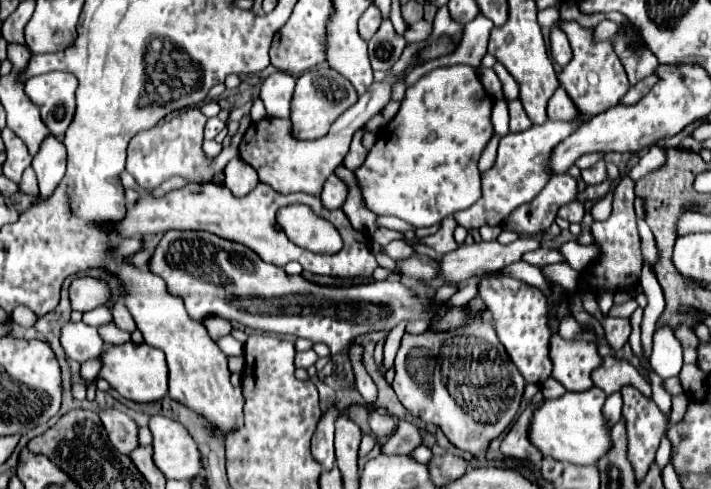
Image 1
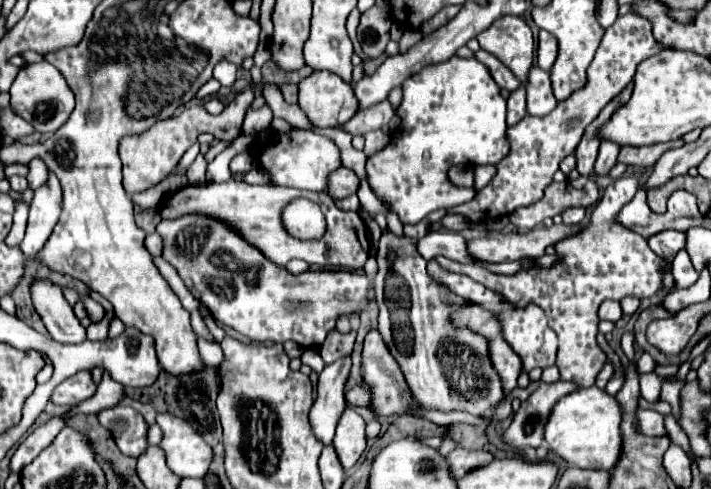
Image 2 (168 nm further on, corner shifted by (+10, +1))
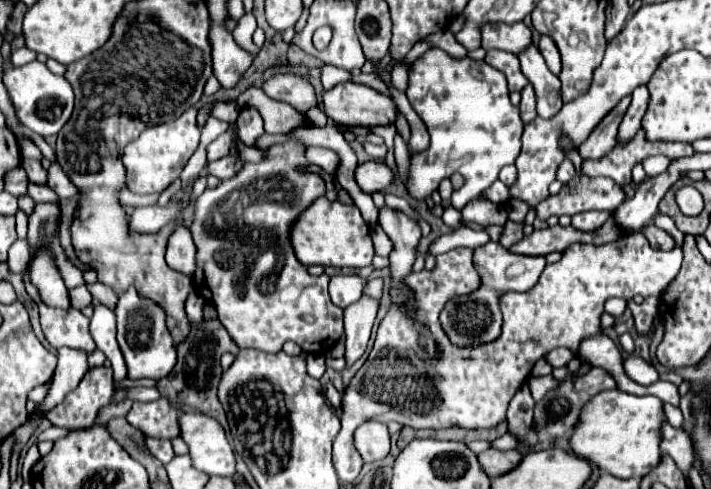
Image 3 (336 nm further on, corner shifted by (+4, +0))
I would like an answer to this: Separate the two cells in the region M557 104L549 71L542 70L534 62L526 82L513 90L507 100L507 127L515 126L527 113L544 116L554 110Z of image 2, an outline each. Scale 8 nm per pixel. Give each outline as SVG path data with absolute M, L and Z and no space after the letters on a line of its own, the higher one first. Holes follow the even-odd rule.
M533 63L527 80L523 83L527 93L527 113L532 116L544 116L556 108L558 102L553 94L549 71L544 71Z
M525 86L513 90L507 100L507 127L515 126L527 114L527 93Z

